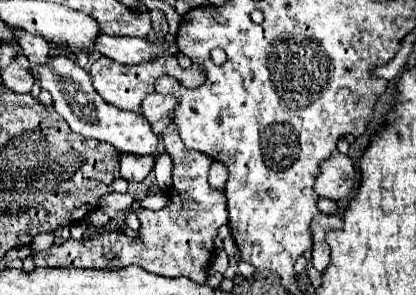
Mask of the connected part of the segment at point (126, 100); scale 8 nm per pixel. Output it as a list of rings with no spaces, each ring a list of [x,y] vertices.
[[[101,56],[97,62],[93,62],[89,74],[91,74],[91,80],[93,80],[93,88],[97,90],[97,94],[105,102],[109,102],[109,104],[113,104],[121,110],[139,110],[139,112],[141,112],[141,100],[147,94],[155,92],[155,82],[161,76],[171,76],[177,82],[185,84],[187,88],[199,88],[201,84],[205,84],[205,68],[189,66],[185,70],[177,64],[175,56],[159,56],[157,60],[153,60],[149,64],[137,64],[137,66],[123,66],[123,64],[117,64],[115,60],[111,60],[107,56]]]

